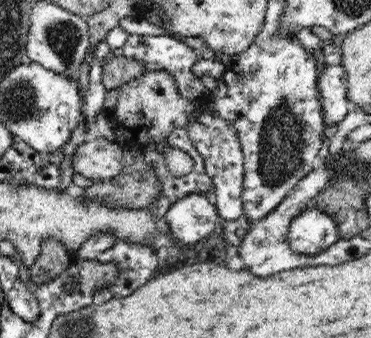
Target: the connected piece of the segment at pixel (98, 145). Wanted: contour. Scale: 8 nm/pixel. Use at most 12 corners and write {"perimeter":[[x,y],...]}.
{"perimeter":[[103,136],[72,155],[73,170],[94,182],[122,173],[124,150]]}

